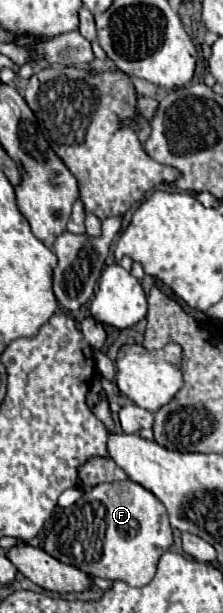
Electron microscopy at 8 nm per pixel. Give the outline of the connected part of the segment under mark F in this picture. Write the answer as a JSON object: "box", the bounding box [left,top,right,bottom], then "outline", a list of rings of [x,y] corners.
{"box":[44,479,172,587],"outline":[[[126,479],[84,491],[72,507],[62,511],[60,521],[44,541],[44,551],[84,573],[142,587],[152,581],[158,559],[170,545],[172,527],[164,505],[148,489]]]}

